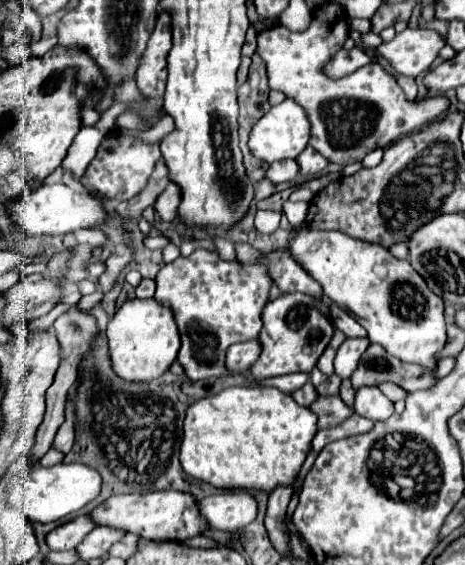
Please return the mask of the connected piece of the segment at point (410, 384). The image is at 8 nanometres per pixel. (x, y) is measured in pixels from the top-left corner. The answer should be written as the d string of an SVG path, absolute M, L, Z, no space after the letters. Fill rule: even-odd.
M374 343L364 351L350 379L354 389L362 385L378 385L390 381L400 385L408 393L434 385L432 373L426 373L426 369L420 369L418 365L406 365L396 357L390 357L380 345Z

